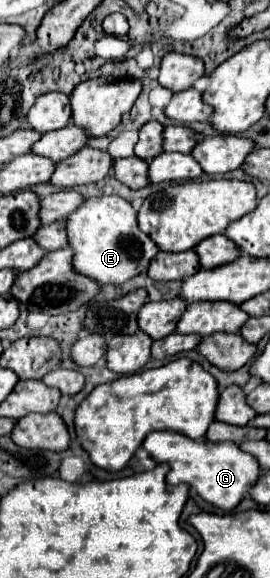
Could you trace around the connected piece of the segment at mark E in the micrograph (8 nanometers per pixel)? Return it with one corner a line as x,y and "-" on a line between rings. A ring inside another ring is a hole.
93,197
67,217
67,235
75,251
73,267
101,285
121,285
147,271
159,247
137,225
137,211
123,197

